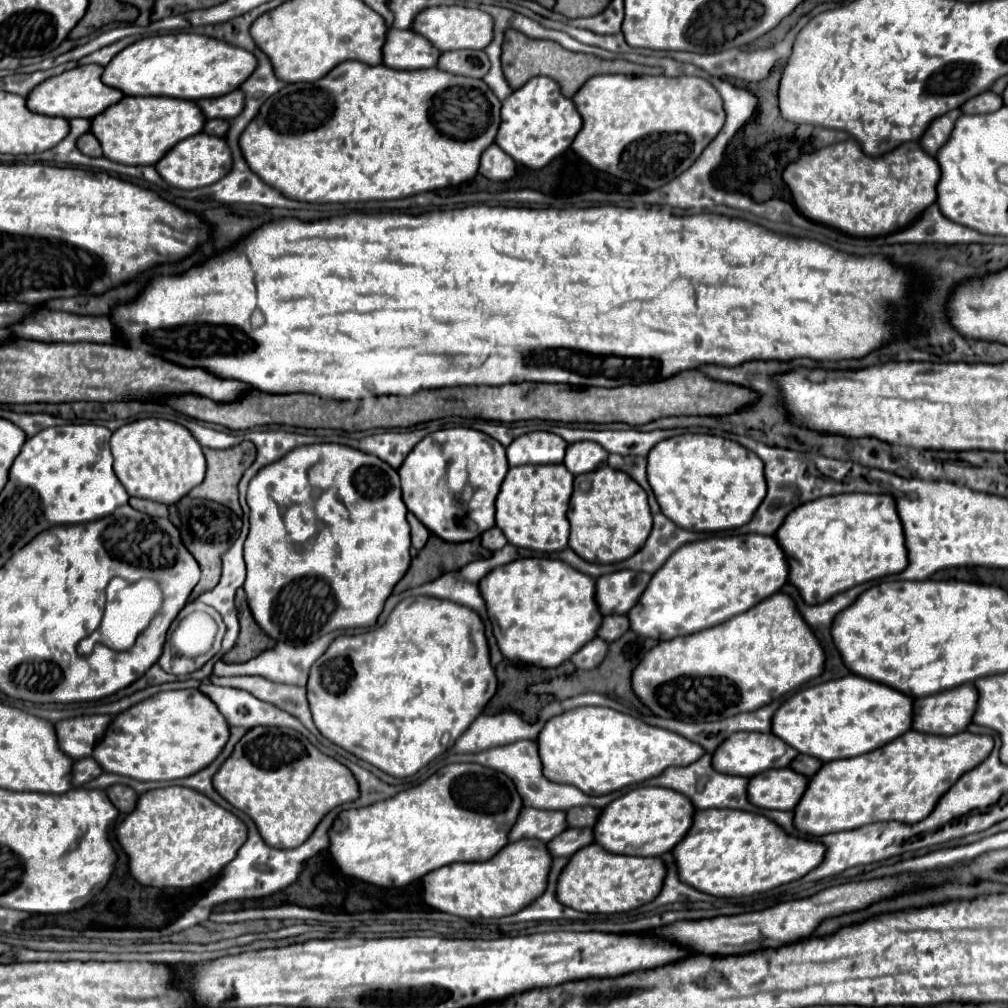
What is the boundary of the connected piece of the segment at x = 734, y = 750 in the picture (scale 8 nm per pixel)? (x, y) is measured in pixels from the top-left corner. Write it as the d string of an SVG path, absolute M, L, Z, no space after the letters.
M736 733L736 735L730 735L724 743L720 743L720 747L716 747L716 751L712 753L712 767L728 775L754 777L756 773L762 773L766 769L788 767L788 763L796 755L798 755L796 749L792 749L772 733Z

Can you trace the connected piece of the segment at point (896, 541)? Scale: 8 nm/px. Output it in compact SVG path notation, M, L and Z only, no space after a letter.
M846 493L820 497L812 503L804 503L796 507L792 513L788 513L780 531L776 531L776 541L780 541L780 547L788 561L788 581L800 591L800 597L806 603L824 603L832 595L848 591L854 585L862 585L872 579L900 573L908 565L902 523L896 513L894 499L890 495Z

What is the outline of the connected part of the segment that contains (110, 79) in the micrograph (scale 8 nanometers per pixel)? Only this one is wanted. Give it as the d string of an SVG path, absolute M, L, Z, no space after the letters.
M168 33L168 35L156 35L140 39L132 45L128 45L112 63L104 67L102 83L108 87L114 87L118 91L124 91L124 95L164 95L164 97L178 97L178 99L206 99L216 95L226 95L228 91L238 89L244 79L256 69L256 59L246 49L228 45L224 41L216 41L212 37L196 35L196 33Z

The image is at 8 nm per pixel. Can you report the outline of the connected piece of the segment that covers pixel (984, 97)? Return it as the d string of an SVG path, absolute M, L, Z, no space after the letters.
M984 91L984 93L976 95L974 99L968 99L960 109L962 109L962 113L992 113L992 111L1000 109L1002 105L1004 105L1002 97L998 97L992 91Z

